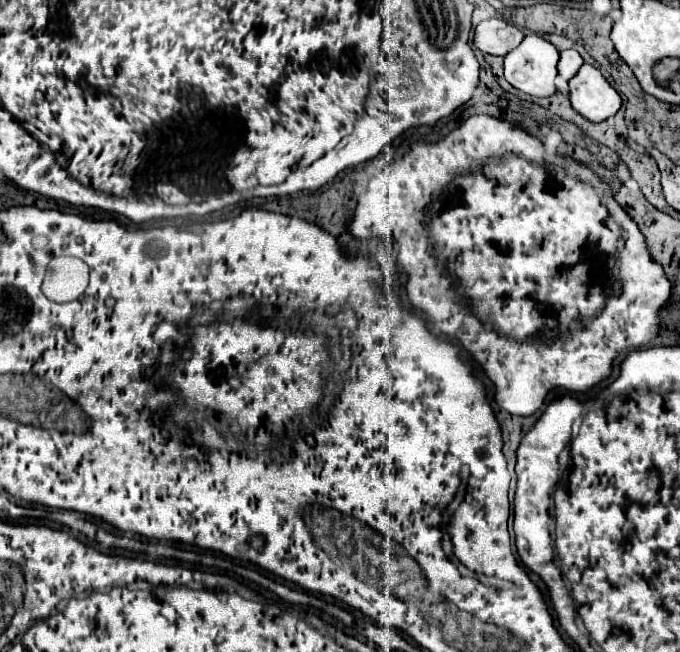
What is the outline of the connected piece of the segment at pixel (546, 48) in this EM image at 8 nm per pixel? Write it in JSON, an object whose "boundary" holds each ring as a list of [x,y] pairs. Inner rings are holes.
{"boundary":[[[527,35],[525,41],[505,55],[505,79],[519,91],[535,97],[555,93],[559,49],[541,35]]]}

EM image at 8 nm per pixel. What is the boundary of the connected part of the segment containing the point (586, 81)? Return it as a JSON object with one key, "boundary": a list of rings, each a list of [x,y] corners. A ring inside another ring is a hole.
{"boundary":[[[585,63],[569,81],[569,89],[573,109],[593,123],[601,123],[621,109],[621,95],[593,65]]]}

